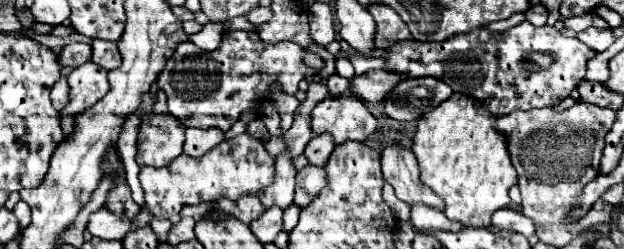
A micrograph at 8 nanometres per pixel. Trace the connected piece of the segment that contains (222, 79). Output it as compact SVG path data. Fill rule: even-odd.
M228 30L222 36L222 44L214 52L206 52L192 42L182 42L176 52L170 56L166 70L158 74L158 88L164 90L168 98L168 112L174 114L184 126L194 128L220 128L228 130L244 110L252 110L256 100L270 98L270 84L280 82L282 90L288 94L298 92L298 82L304 76L320 74L328 78L336 72L334 68L336 56L332 56L326 48L314 44L310 48L302 48L294 42L280 42L268 46L258 38L256 32L246 30ZM304 54L318 54L324 60L322 70L314 70L304 64Z

